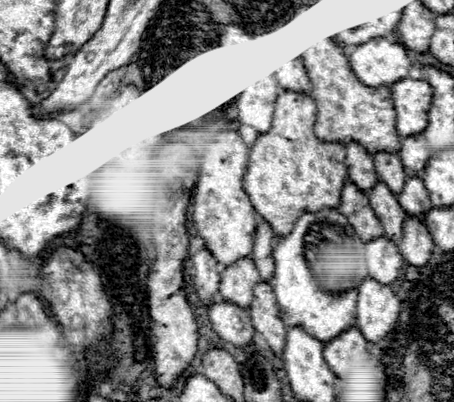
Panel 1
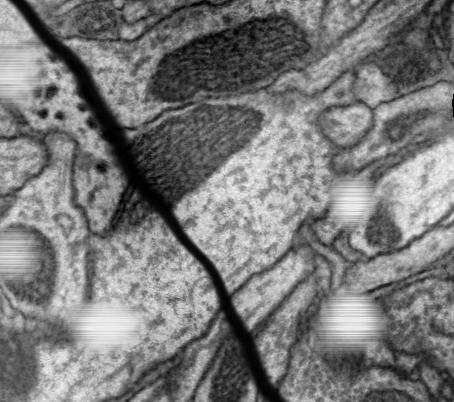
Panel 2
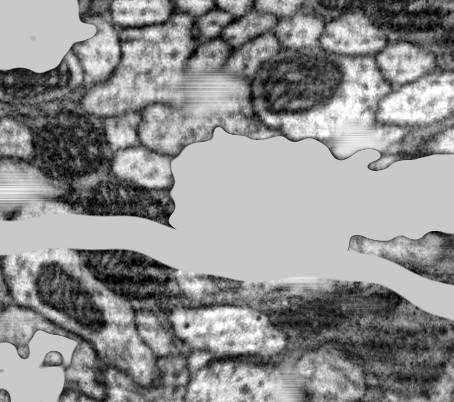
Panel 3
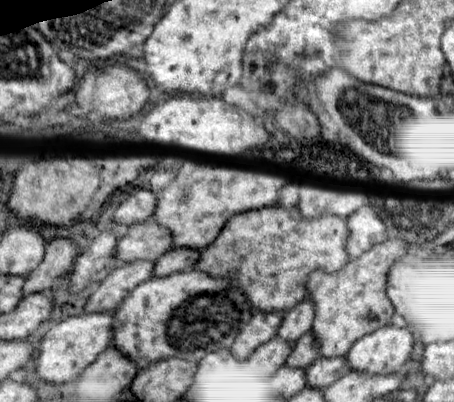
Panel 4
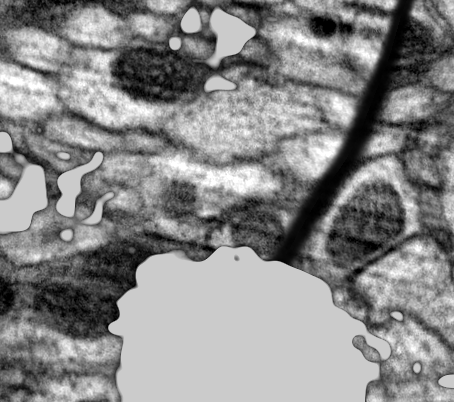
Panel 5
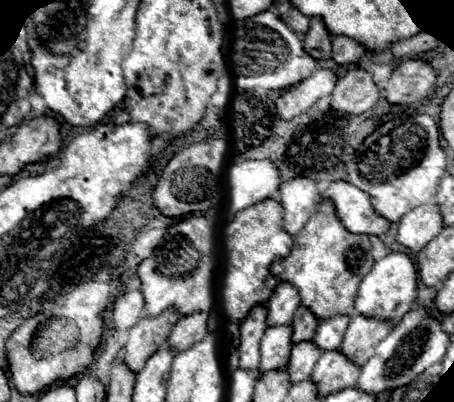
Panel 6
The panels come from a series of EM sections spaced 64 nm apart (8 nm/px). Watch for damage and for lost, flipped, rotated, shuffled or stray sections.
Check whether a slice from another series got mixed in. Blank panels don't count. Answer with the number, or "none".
2

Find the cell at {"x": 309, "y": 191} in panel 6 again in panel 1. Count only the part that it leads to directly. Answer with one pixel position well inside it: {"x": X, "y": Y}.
{"x": 289, "y": 74}

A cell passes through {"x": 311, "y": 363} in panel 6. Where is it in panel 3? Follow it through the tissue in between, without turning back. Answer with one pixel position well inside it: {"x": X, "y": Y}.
{"x": 236, "y": 0}

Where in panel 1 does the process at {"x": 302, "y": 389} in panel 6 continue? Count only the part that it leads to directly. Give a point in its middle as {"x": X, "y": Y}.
{"x": 445, "y": 226}

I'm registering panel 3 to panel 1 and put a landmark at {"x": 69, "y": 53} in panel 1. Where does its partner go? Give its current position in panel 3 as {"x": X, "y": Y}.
{"x": 112, "y": 381}

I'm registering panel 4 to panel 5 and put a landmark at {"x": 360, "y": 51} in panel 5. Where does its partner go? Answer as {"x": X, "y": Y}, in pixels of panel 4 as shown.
{"x": 394, "y": 286}

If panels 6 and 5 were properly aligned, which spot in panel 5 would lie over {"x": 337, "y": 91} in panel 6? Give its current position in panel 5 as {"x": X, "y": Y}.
{"x": 387, "y": 121}

